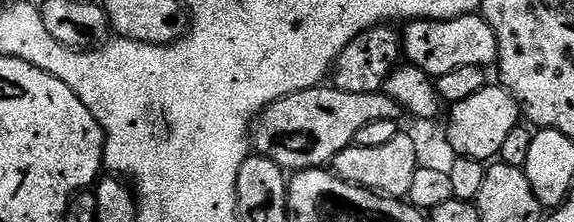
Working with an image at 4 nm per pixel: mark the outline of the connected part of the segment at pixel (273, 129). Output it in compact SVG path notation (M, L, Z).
M333 87L296 91L292 95L280 98L279 101L272 102L263 113L258 114L252 126L252 149L257 156L272 159L272 163L287 171L326 167L333 162L336 155L340 155L340 151L354 144L360 127L376 123L379 119L398 121L403 113L400 106L384 91L364 95L352 95L352 91L340 91Z

